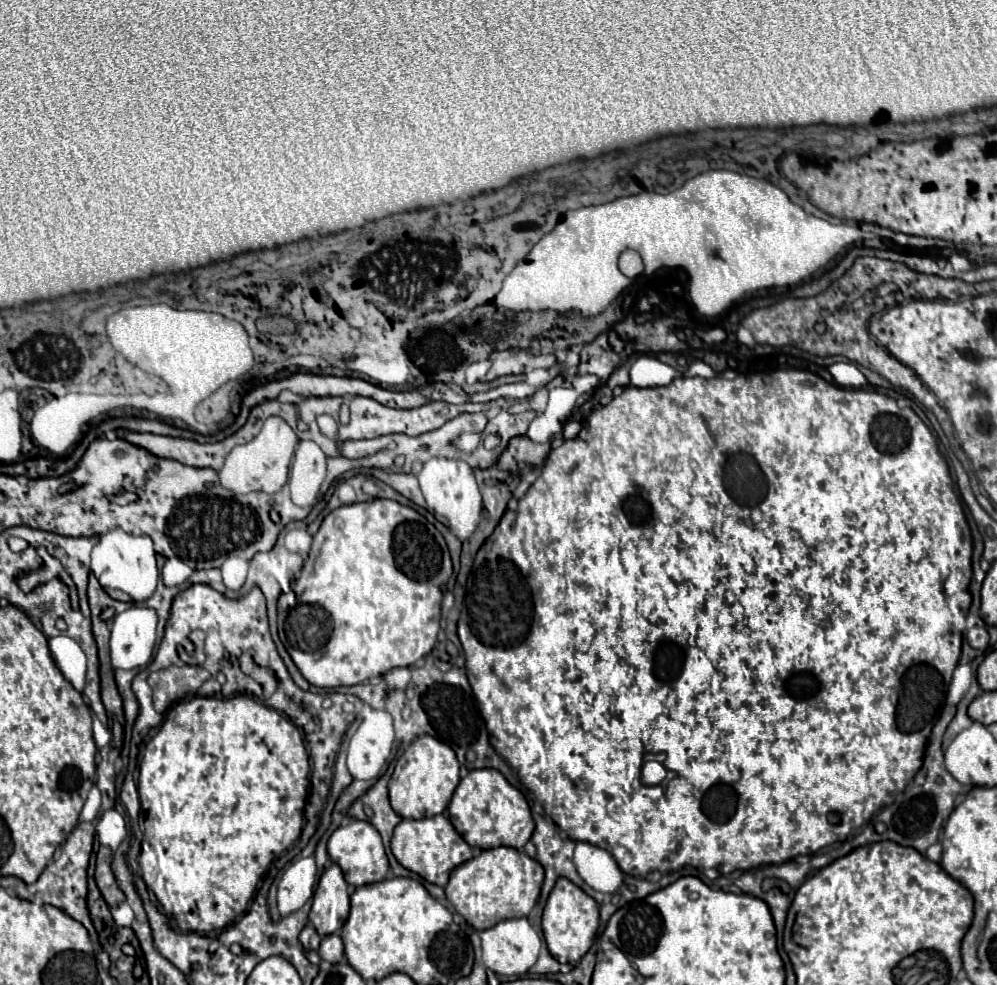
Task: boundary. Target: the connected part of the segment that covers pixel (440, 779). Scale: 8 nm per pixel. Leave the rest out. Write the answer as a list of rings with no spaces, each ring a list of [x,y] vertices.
[[[422,735],[404,751],[404,755],[396,761],[396,769],[390,777],[390,805],[402,819],[426,819],[446,811],[452,793],[460,781],[460,765],[456,753],[448,749],[442,741],[434,737]]]

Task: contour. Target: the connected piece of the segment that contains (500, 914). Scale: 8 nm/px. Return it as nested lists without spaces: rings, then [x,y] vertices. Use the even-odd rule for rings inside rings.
[[[496,847],[482,851],[478,857],[460,865],[460,869],[454,869],[444,891],[454,909],[476,931],[482,931],[504,919],[526,917],[540,897],[542,881],[544,867],[536,859],[512,847]]]

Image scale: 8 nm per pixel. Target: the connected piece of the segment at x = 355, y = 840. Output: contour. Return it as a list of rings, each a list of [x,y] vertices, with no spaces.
[[[352,819],[340,825],[328,839],[328,855],[342,869],[348,885],[360,887],[360,885],[380,883],[388,875],[388,857],[386,857],[380,833],[376,833],[376,829],[372,829],[372,825],[368,825],[366,821]]]

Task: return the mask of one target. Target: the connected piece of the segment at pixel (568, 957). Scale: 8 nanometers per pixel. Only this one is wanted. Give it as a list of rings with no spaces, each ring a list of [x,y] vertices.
[[[562,877],[554,885],[542,915],[542,933],[552,957],[560,963],[572,963],[572,965],[578,963],[592,947],[598,925],[600,925],[600,917],[598,917],[596,901],[590,895],[586,895],[580,887],[576,887],[572,881]]]

